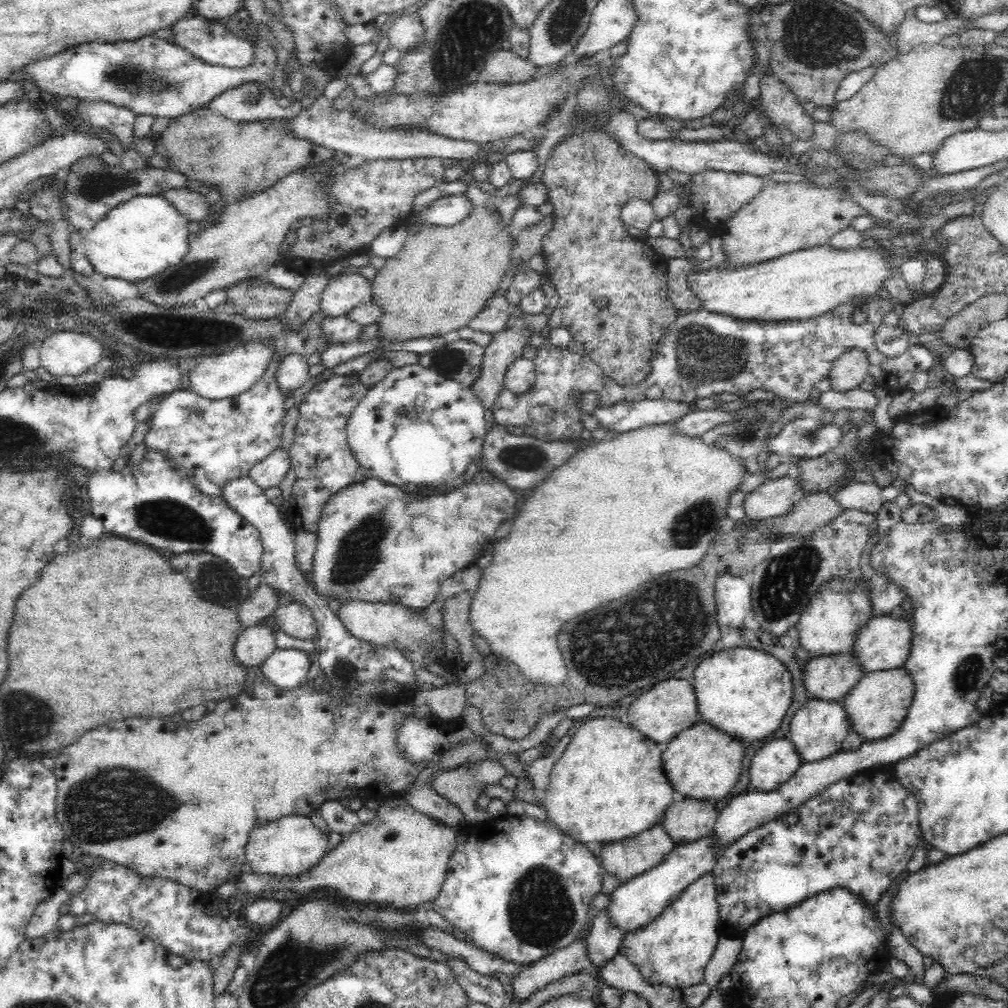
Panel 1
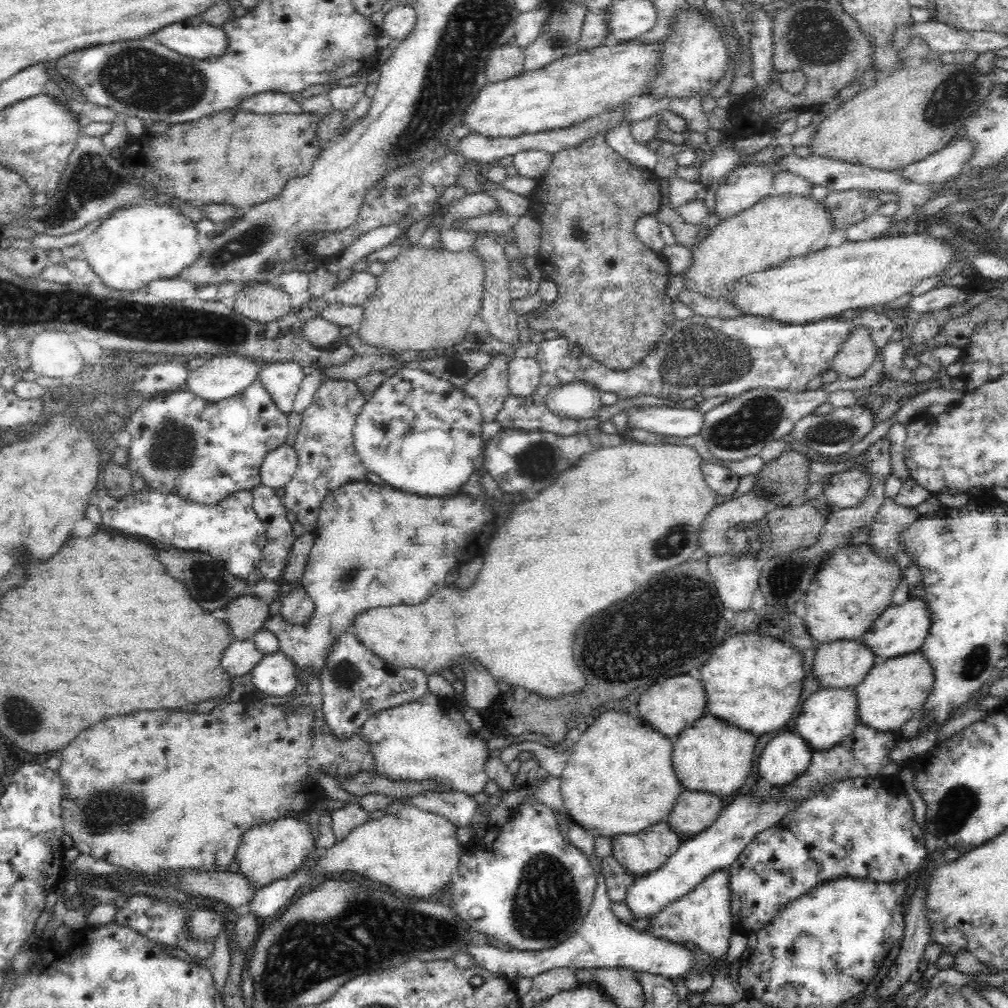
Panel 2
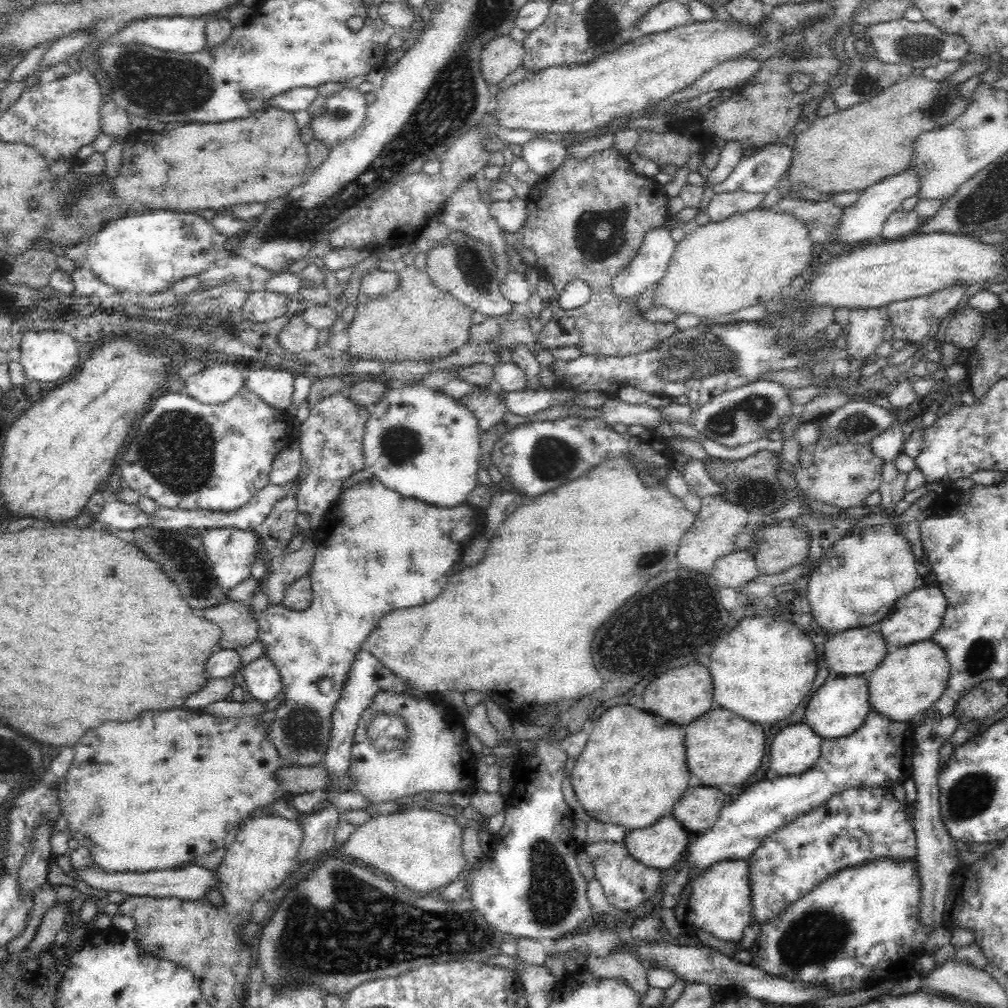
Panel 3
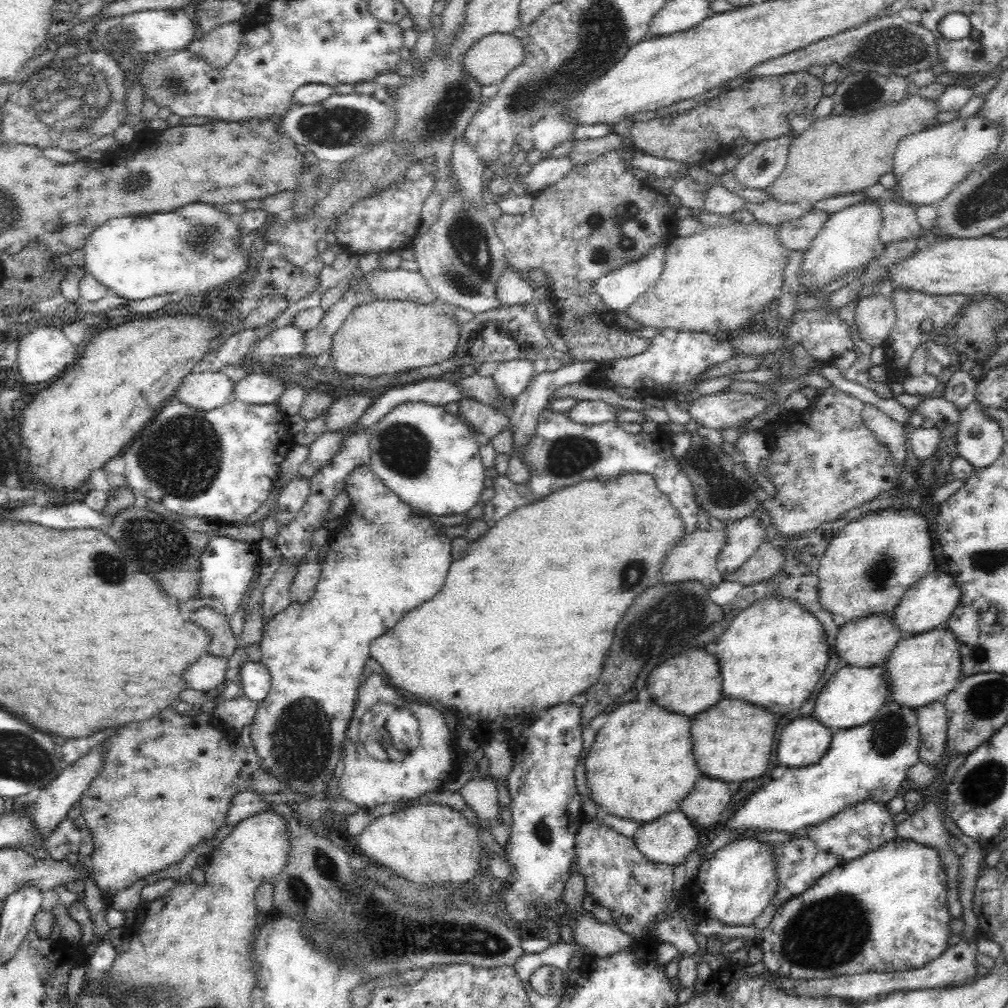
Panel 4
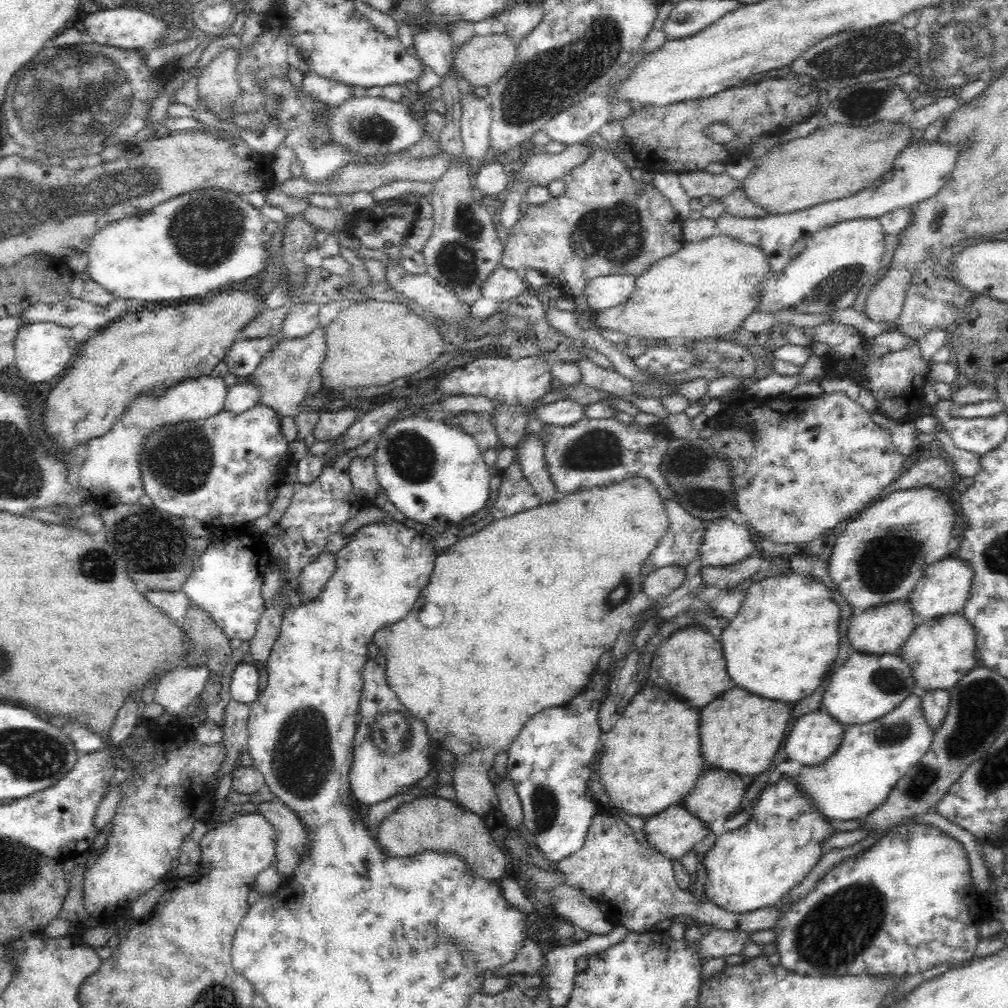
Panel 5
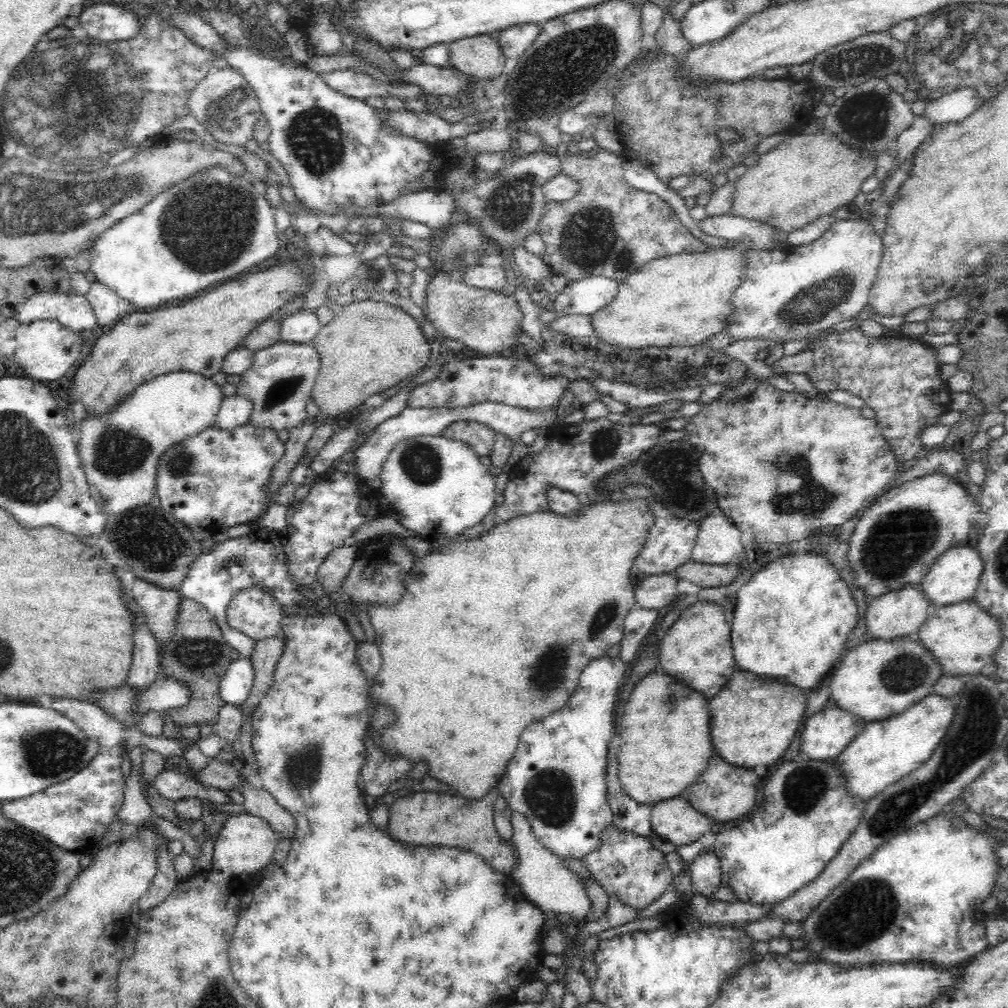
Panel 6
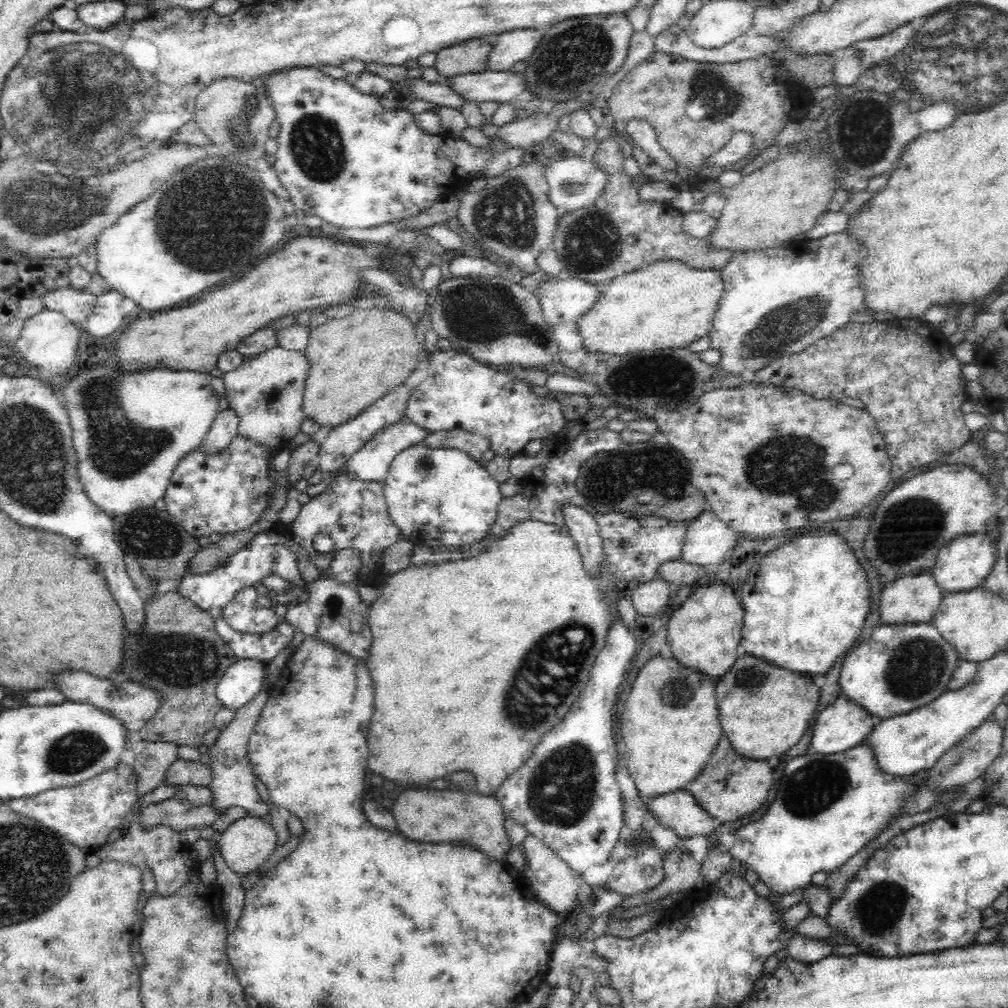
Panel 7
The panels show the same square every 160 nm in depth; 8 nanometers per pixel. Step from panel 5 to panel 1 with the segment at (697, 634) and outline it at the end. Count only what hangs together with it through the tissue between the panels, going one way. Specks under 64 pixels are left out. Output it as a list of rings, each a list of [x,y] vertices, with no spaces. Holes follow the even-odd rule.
[[[692,679],[663,680],[660,684],[642,694],[628,710],[628,723],[632,728],[646,735],[654,743],[669,743],[680,731],[689,729],[700,721],[698,703],[695,698]]]

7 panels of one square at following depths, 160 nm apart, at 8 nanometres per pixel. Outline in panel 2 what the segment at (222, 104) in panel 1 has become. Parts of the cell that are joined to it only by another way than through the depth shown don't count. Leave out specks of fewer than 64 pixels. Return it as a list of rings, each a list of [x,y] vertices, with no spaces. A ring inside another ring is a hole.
[[[263,92],[242,100],[238,110],[258,115],[298,114],[302,105],[292,97],[292,93]]]

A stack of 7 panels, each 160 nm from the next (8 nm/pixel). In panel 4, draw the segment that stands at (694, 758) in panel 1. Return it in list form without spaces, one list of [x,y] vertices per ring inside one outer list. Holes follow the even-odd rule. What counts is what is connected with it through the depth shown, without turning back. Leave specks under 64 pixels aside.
[[[723,697],[720,702],[696,715],[692,720],[692,742],[694,742],[694,758],[703,775],[712,779],[722,778],[725,782],[740,782],[744,778],[752,780],[766,772],[776,736],[776,718],[766,716],[764,710],[770,712],[768,708],[759,707],[758,704]]]

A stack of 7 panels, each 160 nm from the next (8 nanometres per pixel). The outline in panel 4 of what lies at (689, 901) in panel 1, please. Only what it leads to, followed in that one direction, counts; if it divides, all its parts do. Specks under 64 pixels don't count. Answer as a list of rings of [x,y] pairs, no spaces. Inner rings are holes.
[[[754,839],[737,840],[708,856],[700,866],[696,884],[706,896],[706,916],[728,926],[750,926],[758,918],[779,889],[776,855],[772,846]]]

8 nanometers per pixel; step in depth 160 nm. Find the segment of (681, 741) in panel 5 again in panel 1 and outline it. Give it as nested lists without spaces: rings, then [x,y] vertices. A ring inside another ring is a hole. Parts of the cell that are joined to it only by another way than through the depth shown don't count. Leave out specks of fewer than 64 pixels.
[[[617,717],[586,720],[554,763],[549,786],[541,793],[550,824],[578,843],[600,846],[641,834],[659,825],[666,809],[674,802],[672,794],[675,791],[663,772],[663,752],[666,747],[665,743],[654,743],[642,735],[626,720]]]

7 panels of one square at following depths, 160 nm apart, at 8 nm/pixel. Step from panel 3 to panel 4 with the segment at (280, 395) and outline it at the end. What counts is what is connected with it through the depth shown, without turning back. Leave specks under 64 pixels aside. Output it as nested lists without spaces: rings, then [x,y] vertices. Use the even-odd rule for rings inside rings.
[[[252,372],[235,384],[232,400],[248,405],[275,404],[284,389],[284,382],[274,375]]]

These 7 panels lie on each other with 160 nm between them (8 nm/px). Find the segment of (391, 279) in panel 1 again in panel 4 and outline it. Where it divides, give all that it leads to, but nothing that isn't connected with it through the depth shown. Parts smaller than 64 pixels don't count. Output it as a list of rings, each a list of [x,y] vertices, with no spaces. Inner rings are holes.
[[[388,298],[357,305],[334,332],[331,341],[330,366],[339,375],[349,377],[380,377],[385,375],[407,374],[410,370],[438,365],[453,356],[459,340],[458,326],[452,316],[440,306],[426,306],[414,302],[396,302]]]

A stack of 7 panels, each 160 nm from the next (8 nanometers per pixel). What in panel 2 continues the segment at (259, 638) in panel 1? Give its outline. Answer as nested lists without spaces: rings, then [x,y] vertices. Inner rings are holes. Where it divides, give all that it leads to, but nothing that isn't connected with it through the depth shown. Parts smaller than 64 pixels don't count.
[[[232,639],[228,648],[220,656],[222,669],[231,677],[248,677],[249,672],[260,662],[262,654],[256,650],[252,640]]]

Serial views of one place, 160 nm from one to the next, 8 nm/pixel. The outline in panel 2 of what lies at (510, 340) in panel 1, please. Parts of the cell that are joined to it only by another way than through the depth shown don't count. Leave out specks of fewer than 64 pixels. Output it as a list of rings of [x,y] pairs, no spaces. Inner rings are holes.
[[[493,356],[490,366],[480,372],[473,380],[463,386],[466,396],[472,397],[480,406],[482,414],[482,422],[494,422],[497,420],[498,412],[502,410],[506,398],[511,394],[508,388],[508,366],[511,357]]]

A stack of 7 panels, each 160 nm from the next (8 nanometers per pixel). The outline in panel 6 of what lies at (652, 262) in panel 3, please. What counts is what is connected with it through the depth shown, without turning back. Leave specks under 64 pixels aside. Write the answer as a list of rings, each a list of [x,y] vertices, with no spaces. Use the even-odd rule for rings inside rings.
[[[600,275],[568,281],[552,302],[556,318],[578,314],[591,316],[614,300],[616,290],[617,281]]]

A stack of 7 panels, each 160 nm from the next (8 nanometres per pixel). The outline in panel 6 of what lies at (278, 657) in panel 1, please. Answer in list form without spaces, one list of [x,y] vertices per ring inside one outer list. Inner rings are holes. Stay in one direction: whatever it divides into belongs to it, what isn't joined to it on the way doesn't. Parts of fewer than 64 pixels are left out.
[[[234,657],[218,682],[218,694],[226,705],[240,707],[248,698],[254,677],[252,661]]]

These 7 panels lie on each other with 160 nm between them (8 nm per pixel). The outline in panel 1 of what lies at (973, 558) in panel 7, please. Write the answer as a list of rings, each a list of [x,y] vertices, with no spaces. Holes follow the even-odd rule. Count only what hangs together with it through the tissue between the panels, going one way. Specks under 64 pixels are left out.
[[[899,611],[872,618],[858,633],[851,654],[861,664],[865,673],[900,668],[910,656],[911,638],[913,637],[912,621],[907,620]]]

